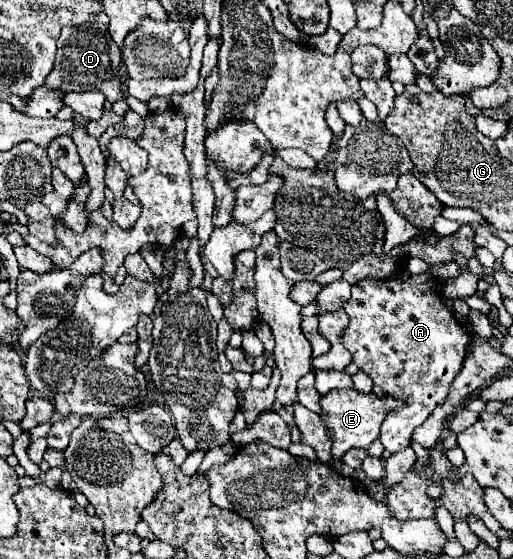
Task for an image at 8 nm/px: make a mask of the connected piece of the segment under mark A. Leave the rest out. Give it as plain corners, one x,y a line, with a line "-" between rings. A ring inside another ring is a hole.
429,273
411,275
409,281
363,279
351,287
351,299
345,303
343,309
349,315
349,327
345,329
341,343
345,345
345,349
353,353
353,363
361,371
365,371
375,385
381,385
389,395
401,397
405,401
405,407
395,409
385,417
381,425
381,437
379,437
385,451
397,453
399,449
409,447
413,429
419,427
433,413
435,407
445,403
447,389
461,369
471,335
463,329
461,323
455,321
449,309
445,309
445,303
437,289
437,281

